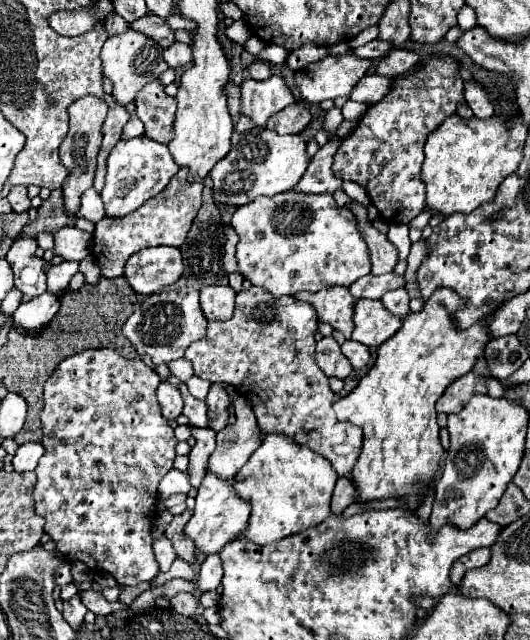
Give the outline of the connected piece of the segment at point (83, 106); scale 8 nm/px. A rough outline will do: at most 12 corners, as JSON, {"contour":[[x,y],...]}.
{"contour":[[90,95],[68,107],[60,145],[70,223],[92,187],[108,105]]}

